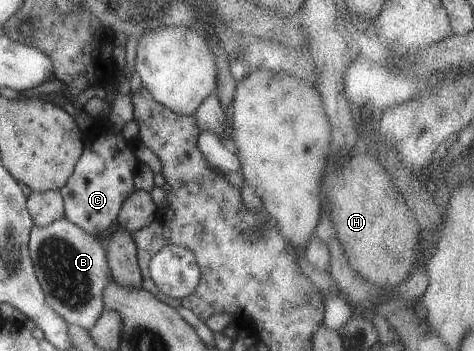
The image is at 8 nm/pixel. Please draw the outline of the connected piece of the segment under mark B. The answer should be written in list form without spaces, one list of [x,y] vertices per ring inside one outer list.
[[[61,218],[44,228],[34,225],[30,231],[28,248],[37,279],[43,288],[43,293],[46,294],[47,305],[67,323],[93,331],[105,310],[104,289],[112,280],[106,246],[101,238],[83,232],[69,220]]]

